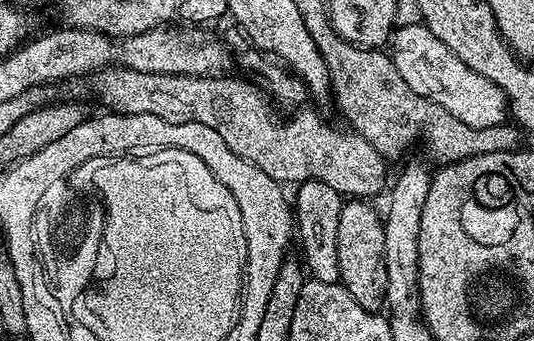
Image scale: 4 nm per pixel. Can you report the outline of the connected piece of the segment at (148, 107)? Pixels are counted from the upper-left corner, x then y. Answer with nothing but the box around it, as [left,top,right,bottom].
[89,64,389,200]

